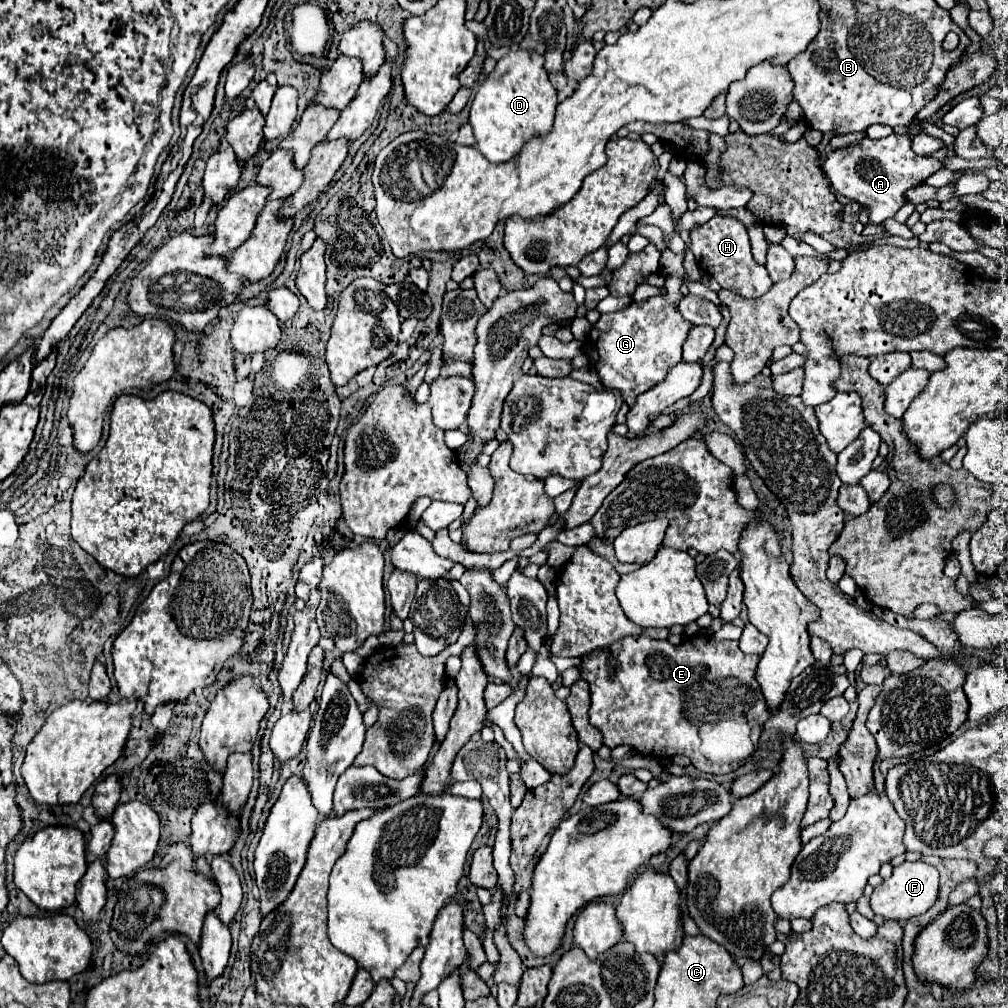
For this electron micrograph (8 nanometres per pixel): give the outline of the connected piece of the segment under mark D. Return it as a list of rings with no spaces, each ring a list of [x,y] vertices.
[[[517,48],[505,54],[481,82],[471,102],[469,124],[475,132],[475,146],[489,162],[501,164],[511,160],[531,136],[551,130],[559,100],[543,64],[545,60],[537,52]]]

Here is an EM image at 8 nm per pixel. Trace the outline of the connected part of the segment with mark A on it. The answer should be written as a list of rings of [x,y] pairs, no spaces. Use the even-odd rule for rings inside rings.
[[[891,134],[881,140],[871,140],[865,136],[847,148],[831,150],[821,166],[835,194],[853,198],[861,206],[869,208],[869,224],[881,224],[887,218],[893,218],[895,212],[905,204],[905,192],[923,184],[933,172],[941,170],[939,160],[917,156],[911,150],[909,136],[905,134]]]

